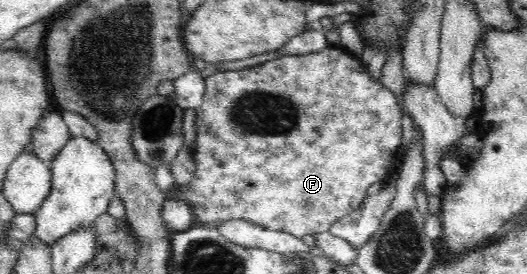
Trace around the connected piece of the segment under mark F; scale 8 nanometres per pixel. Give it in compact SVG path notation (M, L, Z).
M329 46L328 48L324 48L322 52L311 52L304 55L296 55L292 56L290 54L286 54L286 56L278 56L276 60L268 60L268 62L264 62L264 64L255 65L252 67L247 67L242 70L234 70L233 68L228 68L225 72L216 72L216 74L212 74L212 76L206 77L206 92L204 92L204 96L202 98L202 104L195 109L195 131L197 135L195 136L195 141L192 146L187 146L188 150L190 150L190 155L192 155L192 162L196 165L196 172L194 172L194 176L192 176L193 180L184 187L176 187L174 186L174 196L175 198L180 198L192 207L194 211L194 216L196 216L196 220L198 220L200 225L208 226L210 228L218 228L222 222L226 222L228 220L249 220L258 226L269 228L274 231L286 232L288 234L297 236L298 238L302 238L302 236L306 236L306 234L316 234L316 232L326 232L329 230L332 223L335 223L336 220L354 212L356 208L360 208L360 205L364 202L366 196L366 190L368 190L369 186L372 184L376 184L380 180L387 180L389 176L396 170L399 165L398 149L400 148L400 144L402 142L402 127L401 120L404 118L404 111L402 111L402 107L400 107L400 103L398 103L398 97L392 93L392 91L388 90L382 83L376 81L368 71L363 63L358 61L358 59L352 55L352 53L347 52L342 47L338 46Z

